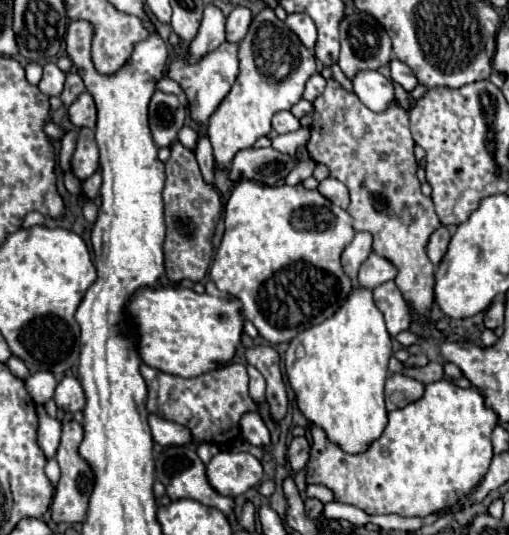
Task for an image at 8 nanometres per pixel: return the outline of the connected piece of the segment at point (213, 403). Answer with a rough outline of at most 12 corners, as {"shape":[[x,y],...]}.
{"shape":[[141,364],[147,410],[231,444],[259,412],[243,364],[181,378]]}

